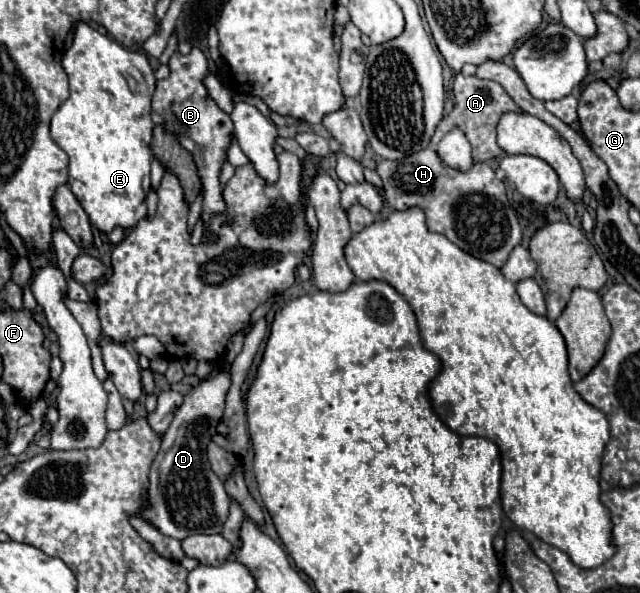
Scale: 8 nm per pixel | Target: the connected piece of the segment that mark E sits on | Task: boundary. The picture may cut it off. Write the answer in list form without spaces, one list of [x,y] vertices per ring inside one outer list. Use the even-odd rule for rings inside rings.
[[[85,22],[75,26],[71,48],[61,60],[63,70],[69,76],[69,98],[57,108],[51,120],[51,138],[69,156],[69,188],[89,214],[91,224],[101,232],[111,232],[115,226],[133,228],[139,216],[147,214],[145,196],[151,186],[149,162],[151,162],[151,96],[155,92],[155,74],[143,52],[131,52],[113,38],[99,34]]]

